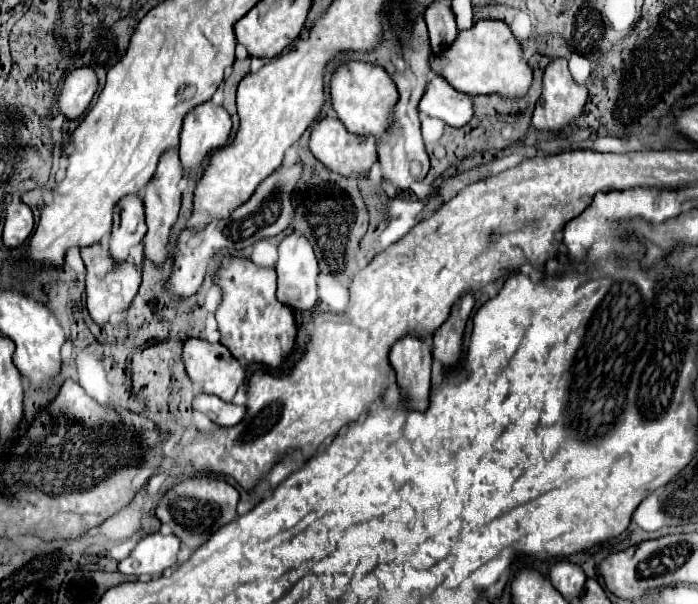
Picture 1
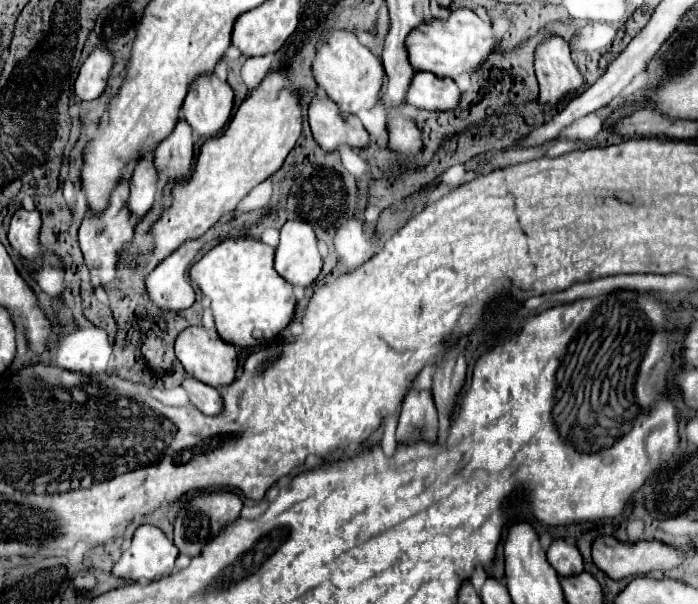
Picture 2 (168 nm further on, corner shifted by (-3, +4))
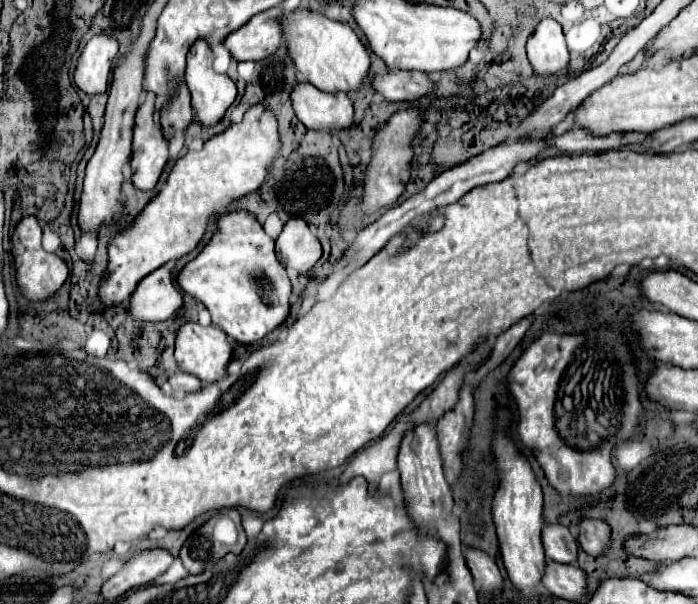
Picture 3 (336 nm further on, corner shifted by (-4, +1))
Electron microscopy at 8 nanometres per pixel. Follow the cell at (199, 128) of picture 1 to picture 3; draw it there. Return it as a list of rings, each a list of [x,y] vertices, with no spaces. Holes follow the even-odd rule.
[[[197,41],[193,43],[189,55],[187,55],[187,73],[185,73],[185,83],[189,87],[191,93],[191,105],[195,109],[195,117],[201,125],[205,127],[213,127],[217,125],[225,111],[229,109],[229,105],[235,101],[237,97],[237,87],[235,83],[227,77],[227,75],[219,75],[213,71],[213,53],[209,49],[209,45],[205,41]]]

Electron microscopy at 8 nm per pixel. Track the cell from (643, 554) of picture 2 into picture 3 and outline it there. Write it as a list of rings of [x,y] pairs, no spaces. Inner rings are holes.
[[[583,519],[579,525],[579,545],[587,555],[599,557],[609,549],[609,525],[599,519]]]

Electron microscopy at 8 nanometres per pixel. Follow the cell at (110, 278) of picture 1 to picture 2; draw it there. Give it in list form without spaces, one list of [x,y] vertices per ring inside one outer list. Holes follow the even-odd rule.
[[[128,174],[120,178],[120,184],[116,184],[116,190],[112,190],[112,196],[108,200],[108,208],[104,208],[104,212],[92,212],[88,208],[80,230],[78,230],[78,240],[80,240],[80,248],[86,260],[86,266],[90,270],[90,274],[94,276],[96,282],[100,284],[108,284],[114,280],[116,276],[116,258],[118,252],[132,242],[134,236],[134,224],[130,222],[130,208],[128,208]]]

